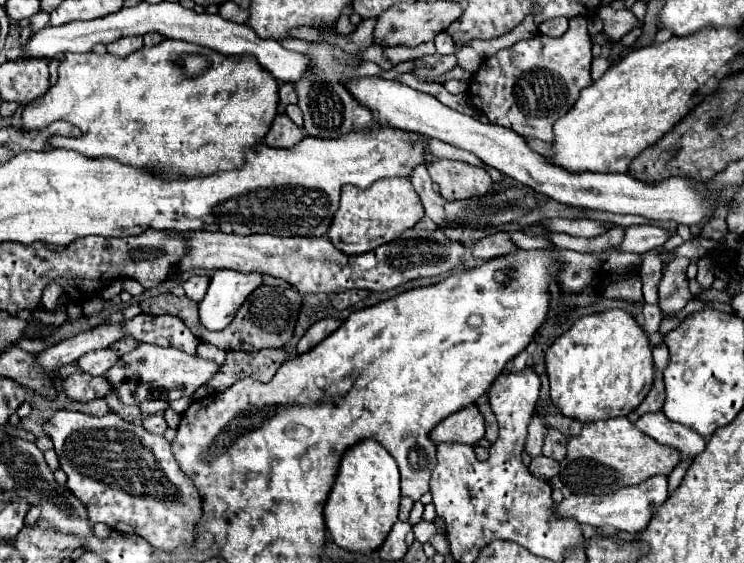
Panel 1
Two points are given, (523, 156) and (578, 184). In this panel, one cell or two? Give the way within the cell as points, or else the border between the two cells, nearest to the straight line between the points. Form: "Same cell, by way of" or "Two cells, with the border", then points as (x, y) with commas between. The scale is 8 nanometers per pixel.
Same cell, by way of (549, 173)

